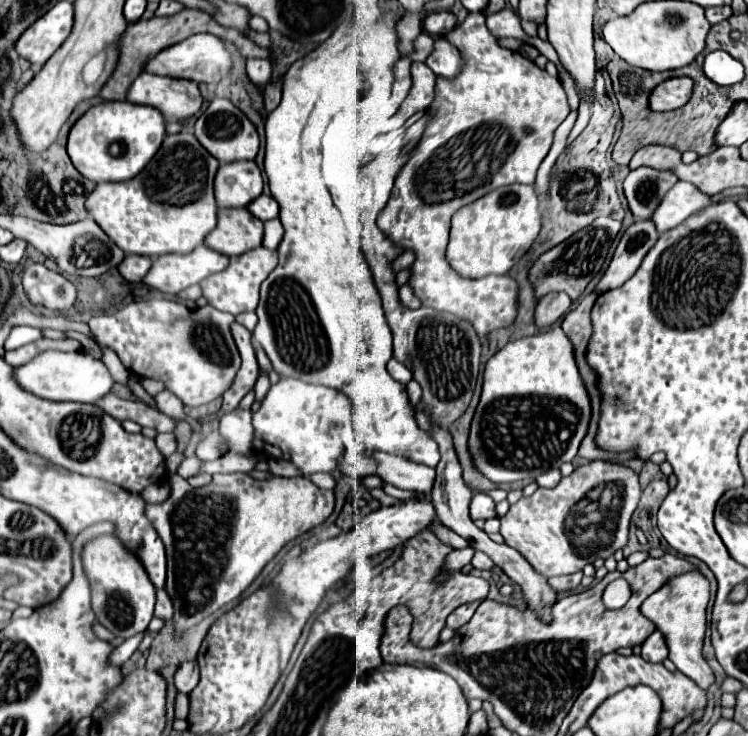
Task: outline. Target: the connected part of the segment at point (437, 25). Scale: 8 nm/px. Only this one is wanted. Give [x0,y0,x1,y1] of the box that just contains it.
[424,11,458,37]

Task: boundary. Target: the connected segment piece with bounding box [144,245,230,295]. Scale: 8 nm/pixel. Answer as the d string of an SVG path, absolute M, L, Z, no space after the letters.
M198 245L188 255L162 255L154 261L150 273L144 277L144 283L152 289L158 289L168 295L176 295L182 289L200 283L212 273L218 273L228 267L228 257L206 247Z

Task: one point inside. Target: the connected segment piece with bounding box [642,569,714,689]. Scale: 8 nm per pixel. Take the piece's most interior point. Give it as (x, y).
(678, 609)

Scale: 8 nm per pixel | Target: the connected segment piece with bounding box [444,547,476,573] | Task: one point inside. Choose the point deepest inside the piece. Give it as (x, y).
(457, 559)

